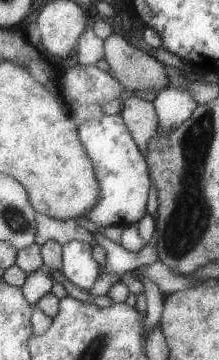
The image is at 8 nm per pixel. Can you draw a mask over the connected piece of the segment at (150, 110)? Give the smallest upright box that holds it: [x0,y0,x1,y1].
[121,95,159,155]

